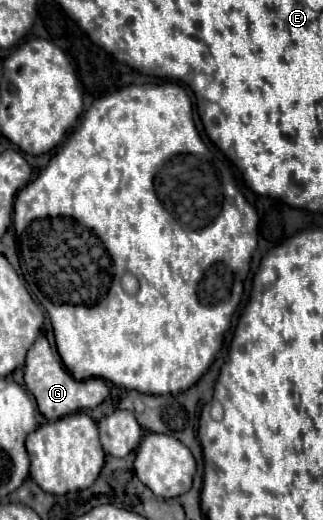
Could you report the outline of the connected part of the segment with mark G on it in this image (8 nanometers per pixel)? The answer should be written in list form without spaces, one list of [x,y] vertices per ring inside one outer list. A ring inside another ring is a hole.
[[[39,335],[37,341],[33,343],[33,347],[27,353],[25,385],[33,393],[41,415],[47,417],[49,421],[57,421],[65,415],[71,415],[71,413],[77,413],[77,411],[83,411],[83,409],[93,409],[99,403],[103,403],[103,399],[109,395],[109,389],[103,383],[103,379],[75,381],[69,375],[69,371],[65,369],[63,361],[53,353],[53,349],[51,349],[49,341],[45,339],[45,335]]]

